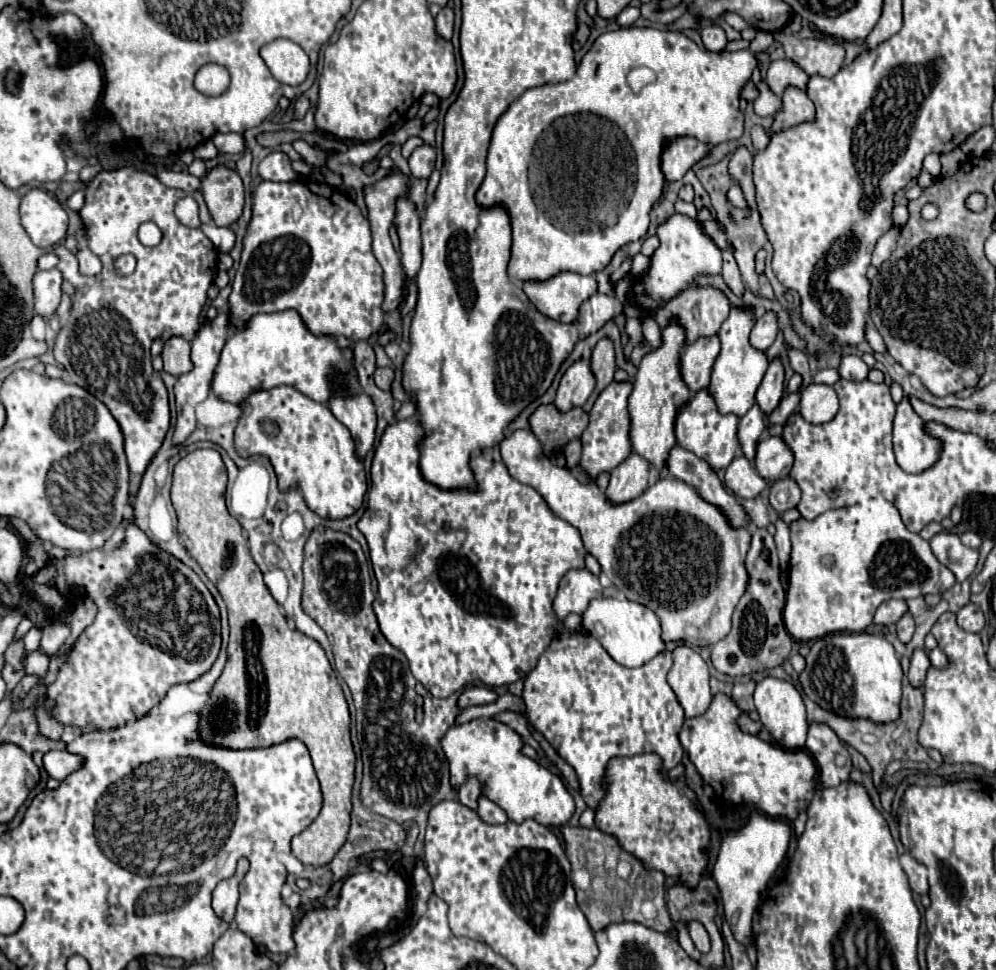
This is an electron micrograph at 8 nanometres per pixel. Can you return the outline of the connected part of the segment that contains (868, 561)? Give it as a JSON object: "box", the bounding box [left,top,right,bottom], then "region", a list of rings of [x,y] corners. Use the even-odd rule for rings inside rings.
{"box":[783,500,955,642],"region":[[[869,500],[869,504],[855,504],[855,506],[849,506],[849,508],[827,510],[821,516],[817,516],[815,520],[799,518],[797,522],[791,524],[791,544],[793,544],[793,550],[791,550],[791,562],[789,562],[789,588],[787,588],[787,604],[785,604],[785,610],[783,610],[783,622],[785,622],[787,632],[797,642],[807,642],[807,640],[813,640],[813,638],[821,638],[825,634],[845,632],[845,630],[847,632],[861,632],[861,630],[865,630],[873,622],[873,614],[875,614],[875,610],[877,610],[877,606],[881,602],[891,600],[891,598],[909,600],[909,598],[917,598],[919,594],[921,596],[937,594],[937,592],[949,590],[955,584],[955,576],[943,564],[939,564],[939,560],[933,556],[933,552],[929,548],[929,542],[919,538],[917,534],[909,532],[905,528],[905,524],[901,522],[901,516],[899,516],[897,508],[891,502],[887,502],[887,500]]]}

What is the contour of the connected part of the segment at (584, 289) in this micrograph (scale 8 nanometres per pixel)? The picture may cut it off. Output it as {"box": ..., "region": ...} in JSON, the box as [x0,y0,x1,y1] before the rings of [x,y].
{"box":[523,272,597,324],"region":[[[559,272],[547,280],[525,280],[523,292],[541,314],[571,324],[577,320],[581,304],[597,292],[597,282],[593,276]]]}

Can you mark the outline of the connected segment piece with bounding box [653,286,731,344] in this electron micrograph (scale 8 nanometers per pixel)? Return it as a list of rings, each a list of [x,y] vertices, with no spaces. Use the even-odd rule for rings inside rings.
[[[695,286],[695,288],[685,288],[683,292],[679,292],[679,296],[673,296],[671,300],[667,300],[667,304],[657,308],[653,312],[653,320],[659,326],[665,328],[671,322],[671,318],[677,318],[677,322],[687,332],[687,344],[691,344],[699,336],[713,336],[713,334],[717,334],[719,326],[723,324],[723,320],[729,314],[729,310],[731,310],[729,298],[719,288],[713,288],[713,286]]]

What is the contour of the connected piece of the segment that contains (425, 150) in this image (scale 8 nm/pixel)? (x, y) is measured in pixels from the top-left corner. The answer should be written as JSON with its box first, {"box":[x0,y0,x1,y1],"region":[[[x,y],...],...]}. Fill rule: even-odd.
{"box":[409,144,435,178],"region":[[[423,144],[423,146],[415,148],[411,158],[409,158],[409,166],[411,166],[413,176],[429,178],[429,174],[435,168],[435,148],[429,146],[429,144]]]}

